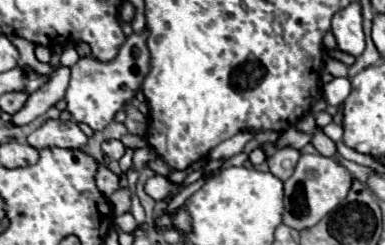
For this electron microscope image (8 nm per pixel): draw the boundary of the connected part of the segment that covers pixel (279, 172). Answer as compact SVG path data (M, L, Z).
M291 147L279 149L279 151L275 151L275 153L267 159L269 171L271 171L277 179L287 181L287 179L293 175L293 169L295 169L299 157L301 157L301 153L299 153L297 149L291 149Z

